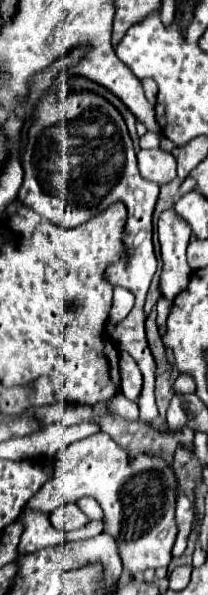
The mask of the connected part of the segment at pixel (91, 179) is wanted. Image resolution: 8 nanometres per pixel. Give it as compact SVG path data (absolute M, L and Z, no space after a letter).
M51 90L33 114L33 122L27 132L27 144L23 150L23 186L17 194L17 200L35 210L49 222L63 224L65 228L79 226L95 216L99 210L105 210L115 200L121 200L127 206L127 226L125 226L125 246L129 256L113 266L109 266L105 278L117 286L125 286L137 294L137 306L131 314L117 324L111 340L119 350L129 352L141 368L143 374L143 392L137 400L141 422L155 424L159 418L153 382L155 382L155 360L147 348L145 340L145 314L141 312L145 304L145 294L149 290L151 278L157 268L157 258L153 250L153 208L159 196L159 186L141 178L137 170L137 158L133 150L133 140L129 138L127 126L119 110L103 96L91 90Z

